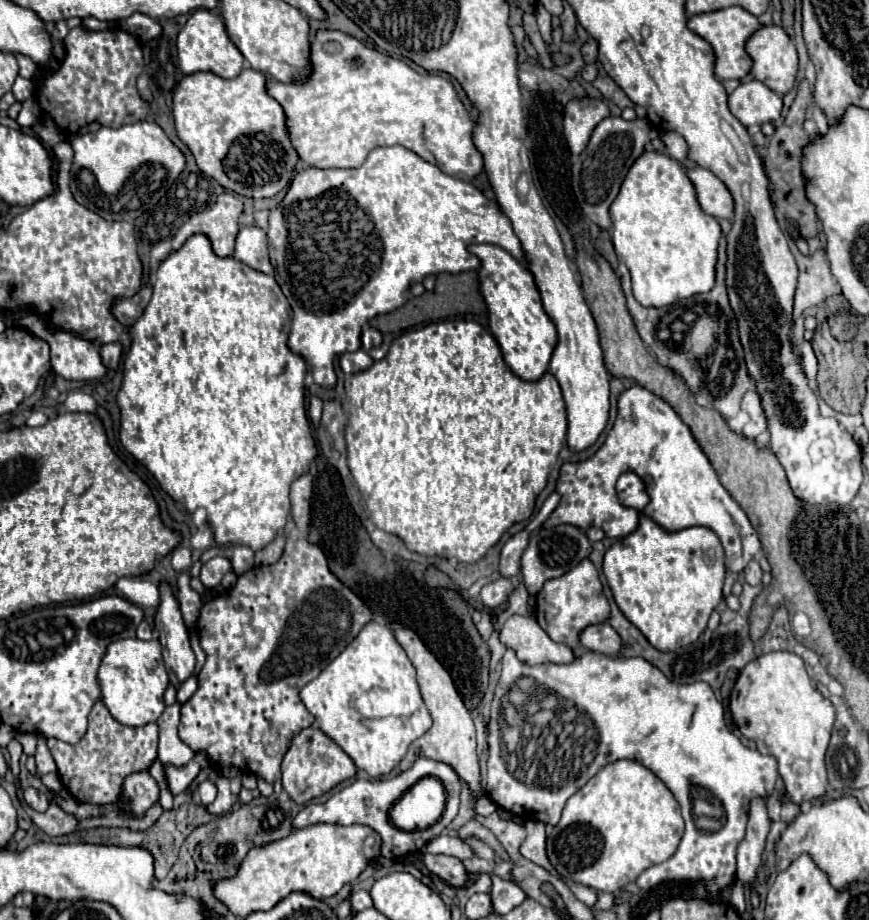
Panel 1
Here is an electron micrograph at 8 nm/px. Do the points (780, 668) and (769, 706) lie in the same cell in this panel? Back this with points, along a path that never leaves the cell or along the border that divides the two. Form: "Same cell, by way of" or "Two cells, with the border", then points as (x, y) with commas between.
Same cell, by way of (780, 688)

